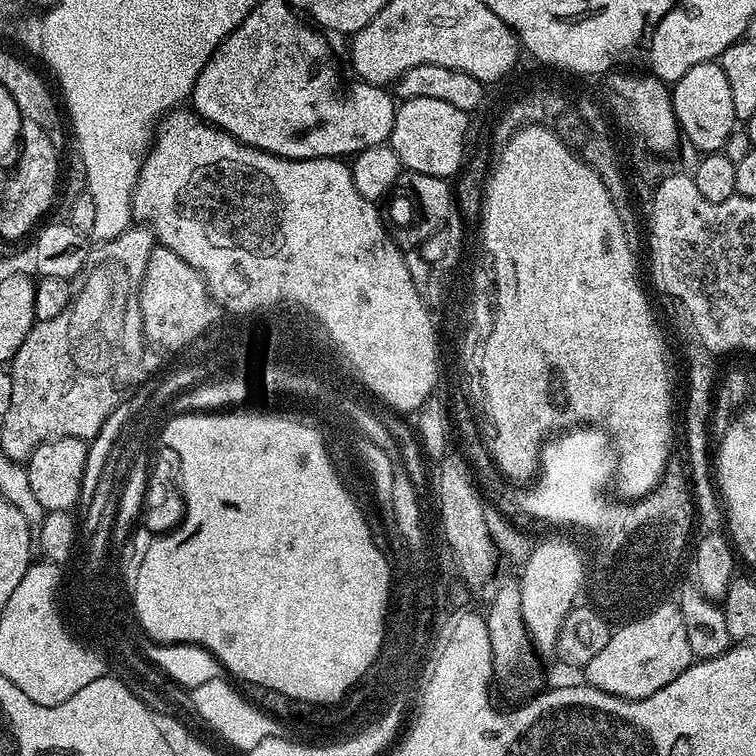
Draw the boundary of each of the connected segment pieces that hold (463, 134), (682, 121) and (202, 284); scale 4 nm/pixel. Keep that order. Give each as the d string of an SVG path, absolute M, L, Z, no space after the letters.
M438 98L403 101L396 110L390 146L407 171L452 178L461 171L466 160L464 139L468 136L468 120L469 113L450 106L450 102L438 102Z
M709 62L690 66L686 74L682 74L671 85L672 109L676 115L676 121L680 127L681 137L689 140L700 154L719 152L725 146L724 143L732 136L732 131L738 127L738 121L734 114L734 101L730 95L730 85L726 74L722 74L722 66L719 62Z
M153 247L146 262L146 274L140 283L140 305L142 306L142 326L144 338L149 345L157 344L160 348L184 348L187 344L195 345L217 319L217 305L208 293L206 282L190 262L184 262L169 248Z

